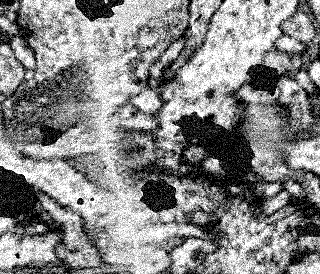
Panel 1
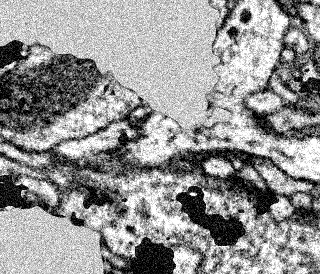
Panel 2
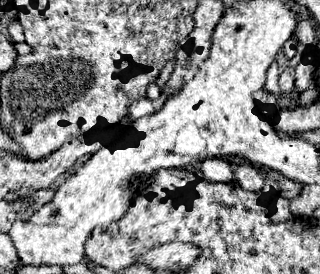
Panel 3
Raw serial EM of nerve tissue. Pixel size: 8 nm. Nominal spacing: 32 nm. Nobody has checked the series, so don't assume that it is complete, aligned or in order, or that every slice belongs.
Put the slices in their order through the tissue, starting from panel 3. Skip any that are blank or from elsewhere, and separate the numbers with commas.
3, 2, 1

